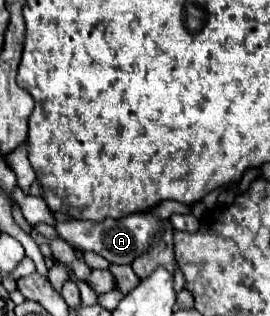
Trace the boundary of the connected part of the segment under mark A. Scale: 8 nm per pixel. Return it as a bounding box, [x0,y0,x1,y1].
[55,212,161,264]

